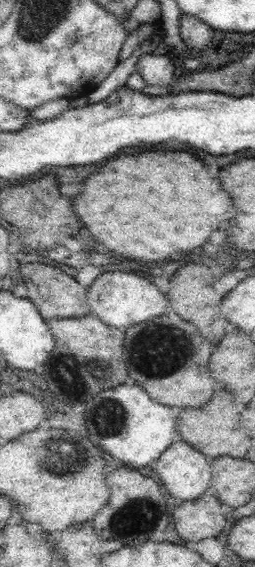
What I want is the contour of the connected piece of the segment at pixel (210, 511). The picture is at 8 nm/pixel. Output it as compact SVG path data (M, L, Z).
M211 491L179 505L173 511L173 525L177 531L175 536L179 542L189 544L207 537L217 537L225 525L221 505L215 493Z

